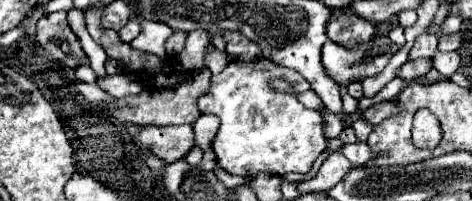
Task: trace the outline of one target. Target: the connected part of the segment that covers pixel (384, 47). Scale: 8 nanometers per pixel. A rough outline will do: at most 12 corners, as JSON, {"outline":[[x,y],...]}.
{"outline":[[386,36],[346,50],[328,40],[322,64],[350,84],[382,72],[398,46]]}

